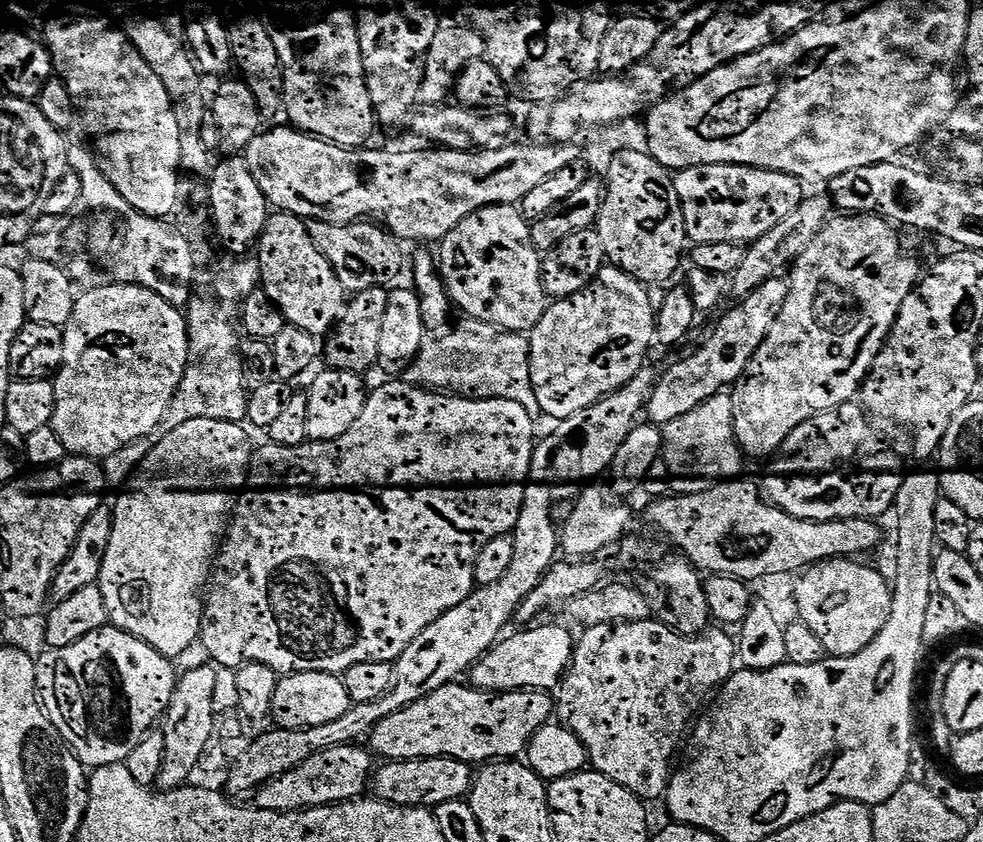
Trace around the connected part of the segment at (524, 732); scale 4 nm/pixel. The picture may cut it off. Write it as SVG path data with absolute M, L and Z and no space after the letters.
M464 682L447 684L441 690L444 691L444 755L472 754L473 766L508 762L519 757L516 755L527 749L530 738L554 716L554 700L548 692L481 692Z

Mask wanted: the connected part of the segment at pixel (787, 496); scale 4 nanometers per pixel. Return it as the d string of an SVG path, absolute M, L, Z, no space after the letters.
M852 402L843 404L839 410L820 412L814 418L802 422L802 426L795 428L775 453L771 461L773 464L764 476L762 492L767 503L782 509L796 520L826 522L883 517L898 494L902 472L899 472L900 464L896 461L895 454L887 452L880 445L880 440L872 433L871 426L873 427L869 417Z

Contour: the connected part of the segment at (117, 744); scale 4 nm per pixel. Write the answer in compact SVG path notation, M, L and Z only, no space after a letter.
M105 626L94 634L86 634L86 638L70 646L41 653L36 660L36 690L40 707L68 751L85 769L95 770L102 766L122 764L127 761L134 746L143 742L167 713L178 679L178 672L172 669L172 664L169 657L154 650L146 642L118 627Z

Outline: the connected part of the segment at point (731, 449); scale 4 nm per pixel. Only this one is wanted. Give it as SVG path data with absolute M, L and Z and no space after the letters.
M727 391L711 396L706 402L694 406L690 414L682 414L674 422L663 425L662 428L662 464L668 467L673 476L671 491L676 494L699 492L701 482L724 482L729 478L736 478L743 466L745 457L736 442L736 435L732 429L732 397Z

